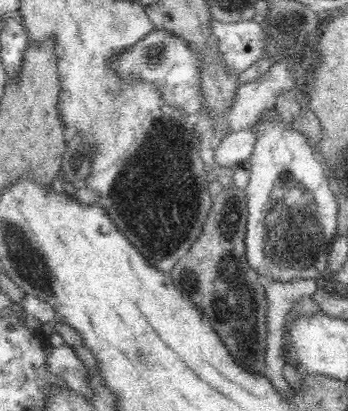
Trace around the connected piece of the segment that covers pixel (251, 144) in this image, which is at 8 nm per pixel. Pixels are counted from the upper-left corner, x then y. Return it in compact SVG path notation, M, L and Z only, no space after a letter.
M255 126L241 128L223 137L219 146L214 149L216 165L226 168L229 165L242 165L243 161L249 160L257 143L257 130Z

